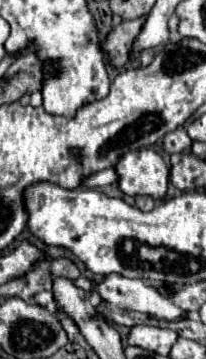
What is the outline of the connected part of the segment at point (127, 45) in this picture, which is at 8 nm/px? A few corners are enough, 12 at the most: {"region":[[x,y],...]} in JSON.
{"region":[[147,17],[123,21],[107,37],[115,67],[127,63]]}

